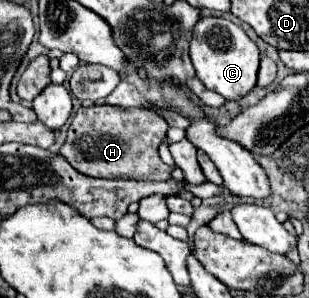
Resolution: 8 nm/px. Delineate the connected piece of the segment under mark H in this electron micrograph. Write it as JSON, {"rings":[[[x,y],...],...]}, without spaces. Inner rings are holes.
{"rings":[[[92,106],[80,108],[68,128],[68,138],[60,148],[60,156],[70,162],[80,174],[92,178],[134,178],[134,180],[170,180],[172,168],[158,156],[158,146],[168,130],[166,120],[156,112],[144,112],[140,108],[118,106]],[[82,110],[88,110],[86,114]]]}

